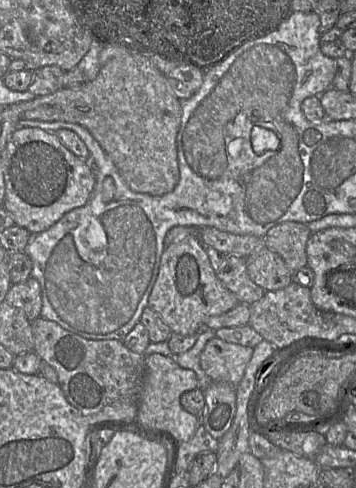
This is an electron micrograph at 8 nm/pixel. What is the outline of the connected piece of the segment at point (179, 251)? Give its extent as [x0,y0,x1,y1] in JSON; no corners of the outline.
[148,235,238,335]

